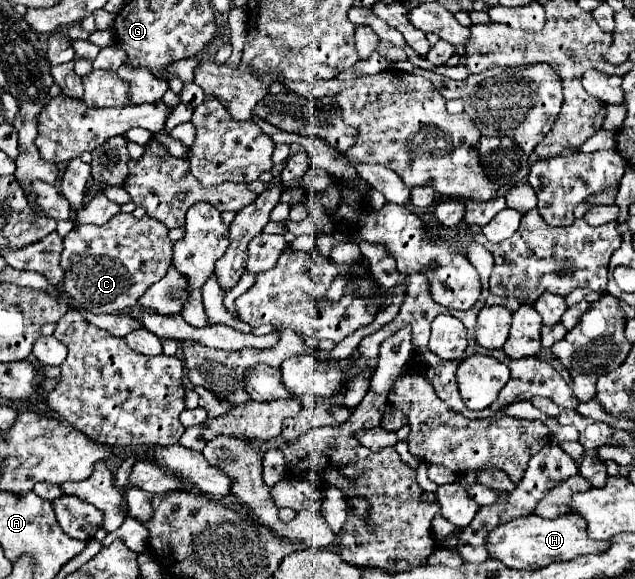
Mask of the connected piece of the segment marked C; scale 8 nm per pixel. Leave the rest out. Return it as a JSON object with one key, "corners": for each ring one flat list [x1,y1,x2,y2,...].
{"corners":[[116,213,106,225,76,225,64,237,64,251,62,251,62,269,66,271,62,281,62,291,76,301,78,307,88,309,92,313,118,313,136,307,138,299,146,293,150,285,160,281,168,267,172,265,172,247,174,241,168,237,168,229,144,215,136,219,132,213]]}

